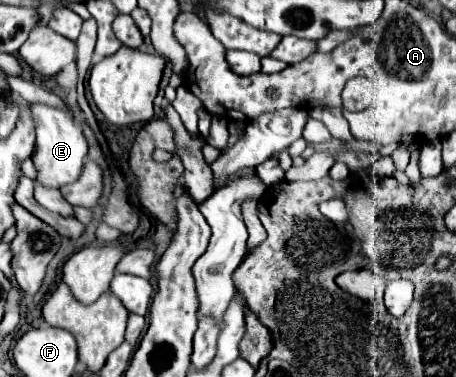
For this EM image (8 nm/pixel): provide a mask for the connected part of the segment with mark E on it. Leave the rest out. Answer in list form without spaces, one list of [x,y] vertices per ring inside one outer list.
[[[32,105],[32,113],[36,123],[36,151],[32,155],[32,161],[36,165],[36,181],[56,189],[74,183],[82,173],[84,157],[88,153],[88,143],[82,129],[62,109],[54,109],[48,105]]]

